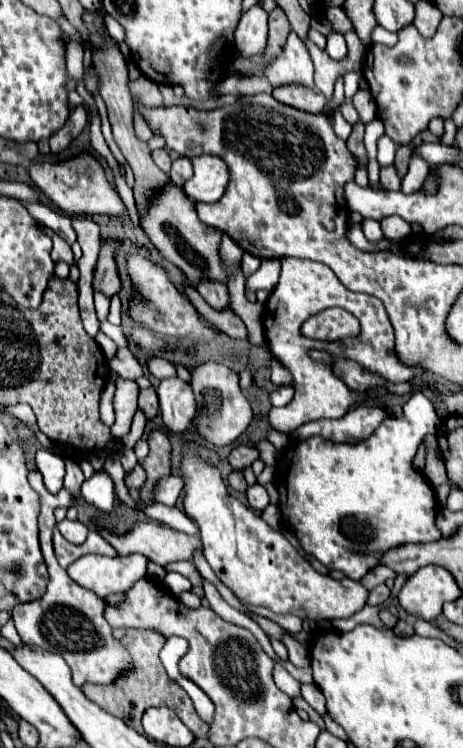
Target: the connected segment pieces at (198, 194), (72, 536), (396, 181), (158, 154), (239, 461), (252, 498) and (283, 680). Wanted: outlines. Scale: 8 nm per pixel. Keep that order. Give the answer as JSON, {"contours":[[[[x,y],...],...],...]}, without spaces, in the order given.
{"contours":[[[[218,156],[192,158],[194,176],[184,184],[184,192],[194,202],[218,202],[228,184],[228,168]]],[[[62,520],[62,522],[58,522],[58,530],[72,544],[82,544],[88,536],[88,528],[78,520],[74,520],[74,522],[72,520]]],[[[394,166],[380,168],[380,184],[384,190],[400,190],[400,176],[396,174]]],[[[166,149],[152,151],[152,158],[155,164],[166,174],[171,170],[172,160]]],[[[240,444],[240,446],[236,446],[236,448],[230,452],[228,460],[230,460],[232,468],[246,468],[246,466],[250,466],[258,456],[260,456],[260,452],[258,452],[256,446]]],[[[254,484],[254,486],[250,486],[248,490],[246,490],[246,494],[248,494],[248,504],[254,508],[254,510],[264,510],[266,508],[266,504],[268,504],[268,492],[266,492],[266,488],[262,486],[262,484]]],[[[280,662],[274,664],[274,682],[276,682],[276,686],[278,686],[284,694],[288,694],[290,698],[302,696],[302,692],[300,692],[302,684],[300,684]]]]}

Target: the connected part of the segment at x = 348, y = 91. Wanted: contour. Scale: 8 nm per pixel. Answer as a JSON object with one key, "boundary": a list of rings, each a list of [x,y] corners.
{"boundary":[[[362,70],[352,71],[344,76],[344,93],[345,97],[351,99],[359,89],[360,76]]]}

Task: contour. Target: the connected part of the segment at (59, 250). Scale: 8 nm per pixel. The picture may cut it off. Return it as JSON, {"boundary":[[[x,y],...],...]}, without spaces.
{"boundary":[[[44,228],[44,230],[48,232],[48,236],[50,236],[52,242],[54,242],[54,248],[52,248],[52,260],[54,260],[54,262],[62,260],[62,262],[66,262],[68,266],[72,266],[72,264],[74,264],[74,256],[72,256],[70,246],[68,246],[64,240],[60,240],[60,236],[56,236],[54,232],[50,232],[48,228]]]}

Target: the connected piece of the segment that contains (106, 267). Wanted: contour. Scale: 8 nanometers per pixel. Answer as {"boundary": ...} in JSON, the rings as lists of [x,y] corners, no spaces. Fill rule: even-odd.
{"boundary":[[[108,240],[102,244],[98,264],[94,268],[94,290],[102,292],[104,296],[112,298],[120,290],[120,278],[114,262],[114,248],[118,242]]]}

